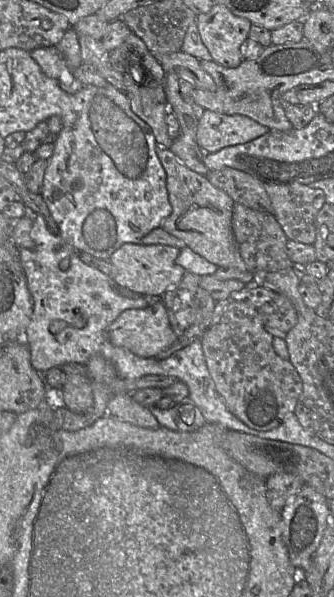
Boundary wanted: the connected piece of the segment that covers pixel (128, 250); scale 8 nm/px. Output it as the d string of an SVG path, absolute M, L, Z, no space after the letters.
M125 243L109 258L114 267L113 281L117 286L127 288L135 294L161 298L167 290L178 285L186 273L183 267L175 263L179 251L176 247L161 244Z

